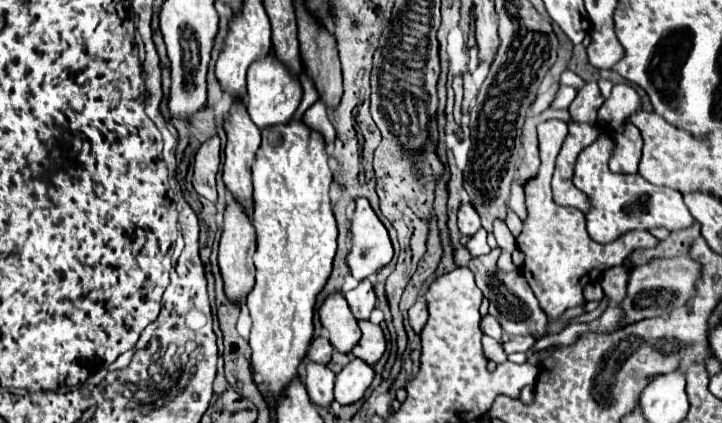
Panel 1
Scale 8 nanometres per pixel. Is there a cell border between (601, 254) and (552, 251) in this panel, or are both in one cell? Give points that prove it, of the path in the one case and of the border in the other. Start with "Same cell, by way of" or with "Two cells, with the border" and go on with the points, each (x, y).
Same cell, by way of (578, 256)

